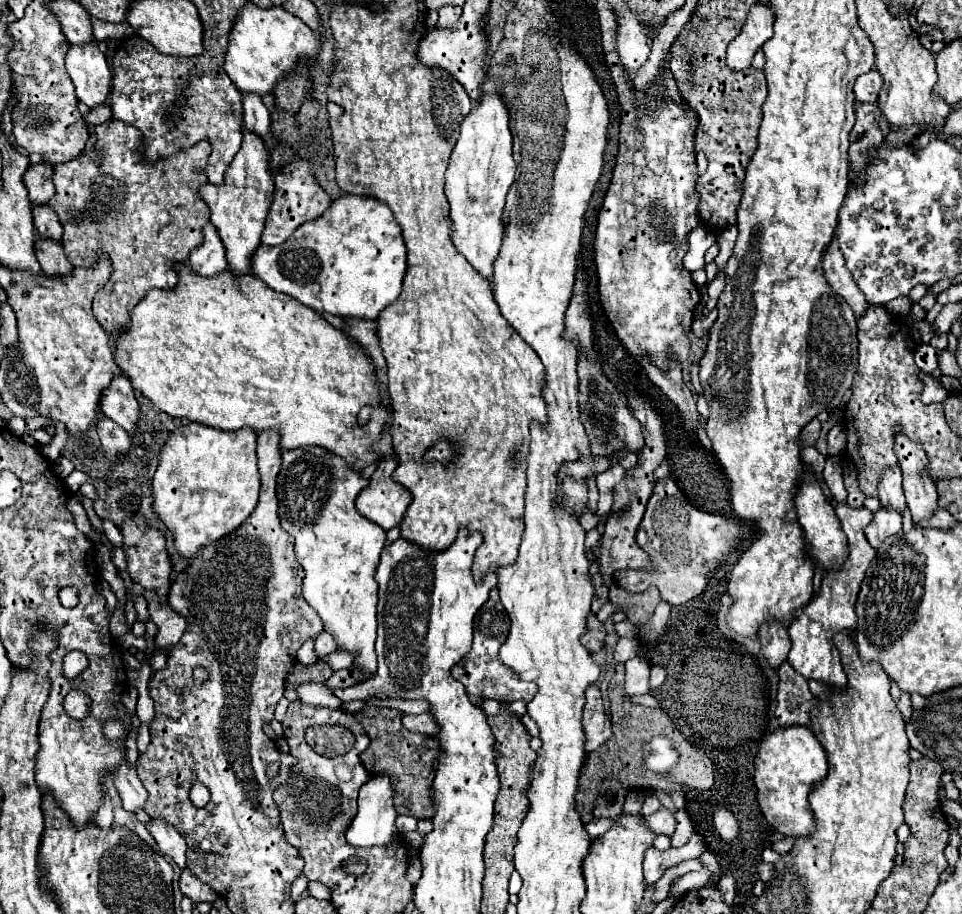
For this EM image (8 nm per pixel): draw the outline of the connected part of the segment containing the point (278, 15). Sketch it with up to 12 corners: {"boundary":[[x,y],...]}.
{"boundary":[[247,3],[225,71],[241,93],[273,95],[321,41],[283,7]]}

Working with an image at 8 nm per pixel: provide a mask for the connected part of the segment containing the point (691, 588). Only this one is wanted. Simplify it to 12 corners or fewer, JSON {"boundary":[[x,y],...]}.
{"boundary":[[659,479],[637,531],[655,569],[617,571],[683,605],[753,527]]}

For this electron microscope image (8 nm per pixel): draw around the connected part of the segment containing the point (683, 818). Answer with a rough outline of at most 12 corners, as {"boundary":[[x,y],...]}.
{"boundary":[[685,809],[677,811],[671,845],[681,847],[695,833],[693,821]]}

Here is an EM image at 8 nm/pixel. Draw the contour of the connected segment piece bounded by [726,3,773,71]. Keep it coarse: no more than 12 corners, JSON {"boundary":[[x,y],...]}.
{"boundary":[[769,5],[749,9],[726,63],[747,69],[773,35]]}

